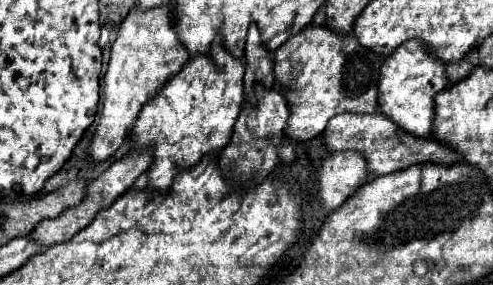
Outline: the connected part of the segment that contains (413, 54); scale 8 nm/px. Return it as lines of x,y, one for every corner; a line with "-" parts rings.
405,41
399,45
381,65
379,85
377,85
377,99
381,113
389,115
405,133
413,137
429,137
435,105
433,97
447,87
445,65
439,63
435,55
431,55
423,43
419,41

